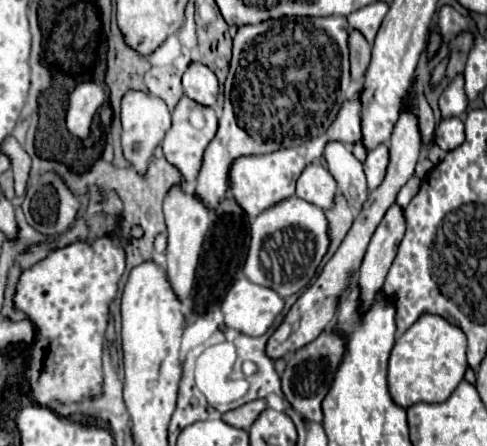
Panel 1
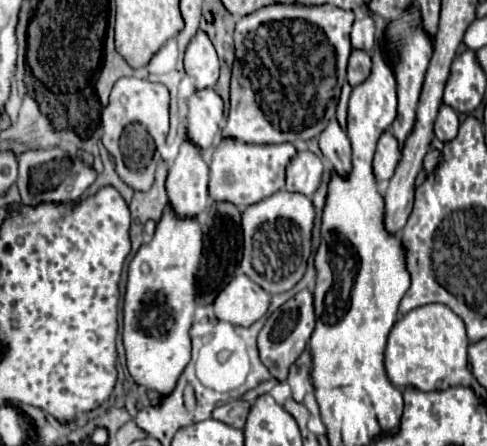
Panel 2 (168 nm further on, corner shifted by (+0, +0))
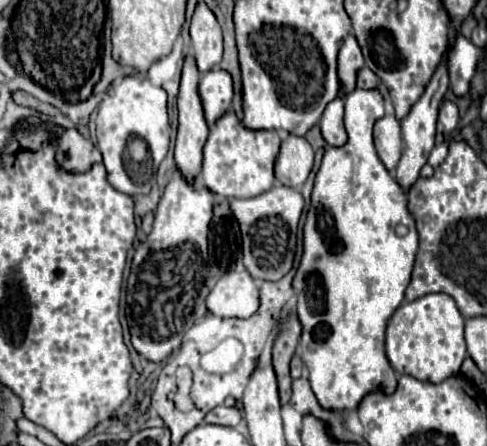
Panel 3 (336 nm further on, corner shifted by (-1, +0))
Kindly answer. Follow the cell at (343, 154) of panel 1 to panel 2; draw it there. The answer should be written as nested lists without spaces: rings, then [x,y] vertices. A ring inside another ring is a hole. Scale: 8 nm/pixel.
[[[332,119],[328,127],[320,133],[320,151],[330,163],[332,171],[340,177],[348,177],[352,171],[352,159],[350,159],[350,139],[348,135],[340,129],[338,121]]]

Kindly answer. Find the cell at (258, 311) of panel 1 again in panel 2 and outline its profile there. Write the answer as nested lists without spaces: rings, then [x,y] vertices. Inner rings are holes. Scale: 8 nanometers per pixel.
[[[236,275],[216,297],[214,311],[220,321],[250,327],[262,319],[270,307],[272,295],[246,275]]]

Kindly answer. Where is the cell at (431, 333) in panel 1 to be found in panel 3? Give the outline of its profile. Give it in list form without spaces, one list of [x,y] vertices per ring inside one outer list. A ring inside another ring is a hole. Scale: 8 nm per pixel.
[[[429,293],[411,303],[403,303],[387,323],[387,359],[397,373],[407,373],[429,383],[441,383],[447,377],[457,375],[463,359],[467,357],[463,321],[465,319],[453,297],[445,293]]]

